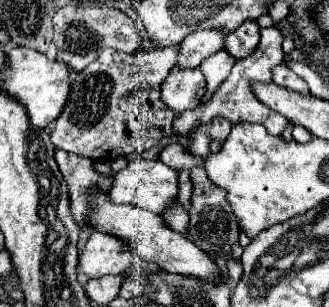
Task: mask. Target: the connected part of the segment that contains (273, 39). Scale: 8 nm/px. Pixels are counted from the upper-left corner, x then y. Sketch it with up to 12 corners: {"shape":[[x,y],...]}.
{"shape":[[261,30],[255,52],[235,62],[213,98],[197,108],[203,124],[263,124],[271,136],[289,126],[253,96],[283,62],[283,34]]}

